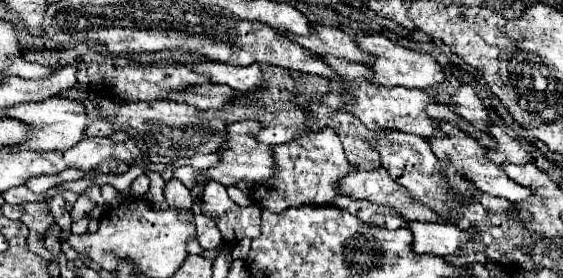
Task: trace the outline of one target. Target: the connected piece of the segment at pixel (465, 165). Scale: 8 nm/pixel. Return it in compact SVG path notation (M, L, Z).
M440 122L440 130L446 134L444 138L428 138L426 142L430 144L432 152L436 154L438 160L444 160L448 164L452 164L456 168L458 174L462 174L466 180L470 180L480 192L486 192L486 194L492 194L492 196L500 196L500 198L506 198L510 202L520 202L520 200L526 200L532 196L530 190L522 188L520 184L516 184L514 180L510 180L500 166L492 164L488 158L486 158L486 148L480 146L474 138L466 136L464 132L460 132L456 126L448 124L448 122Z

